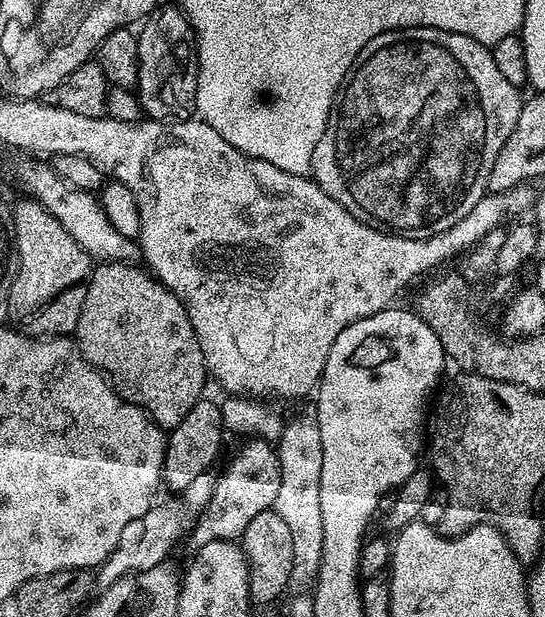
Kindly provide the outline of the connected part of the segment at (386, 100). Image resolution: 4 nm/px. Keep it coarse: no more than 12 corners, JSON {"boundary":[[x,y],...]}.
{"boundary":[[373,37],[311,175],[372,227],[457,225],[523,108],[491,48]]}

